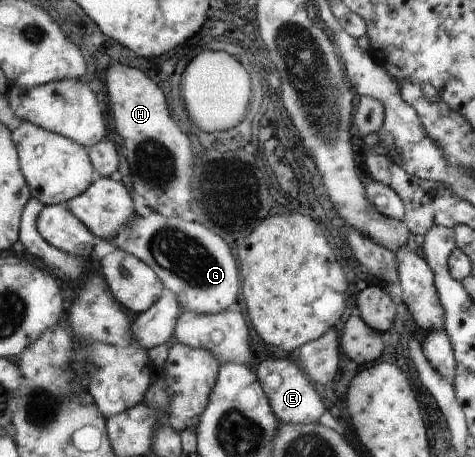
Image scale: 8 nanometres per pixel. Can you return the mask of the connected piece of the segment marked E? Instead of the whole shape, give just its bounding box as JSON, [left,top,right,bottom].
[256,359,325,424]

